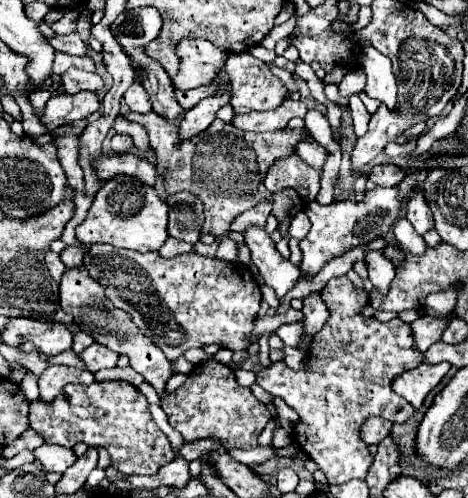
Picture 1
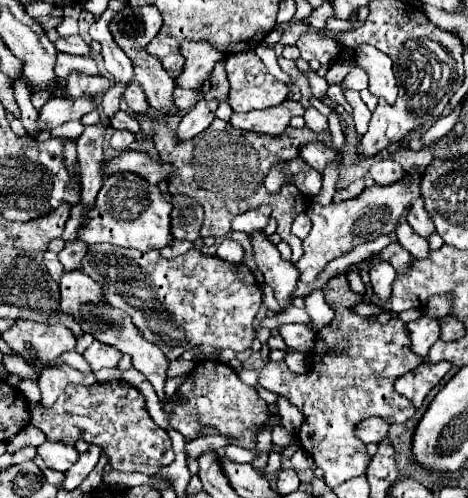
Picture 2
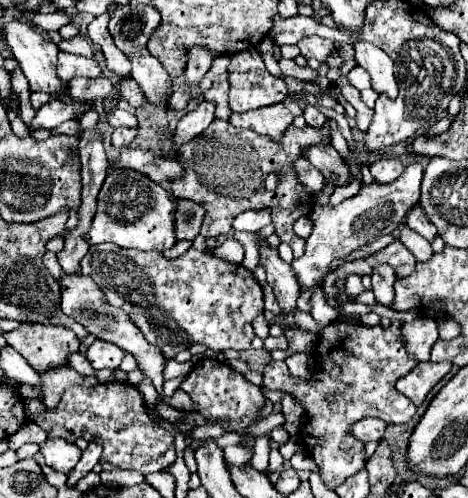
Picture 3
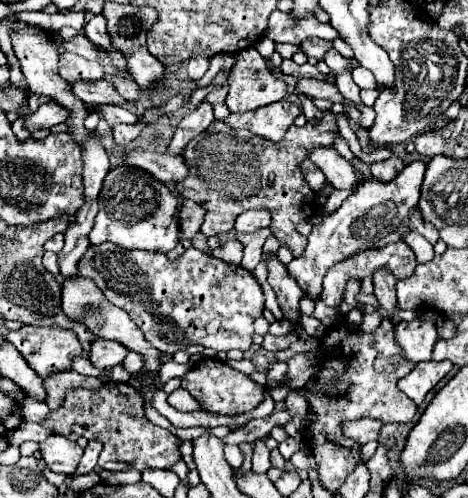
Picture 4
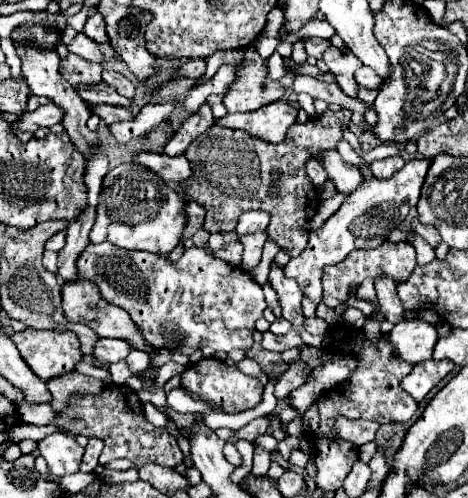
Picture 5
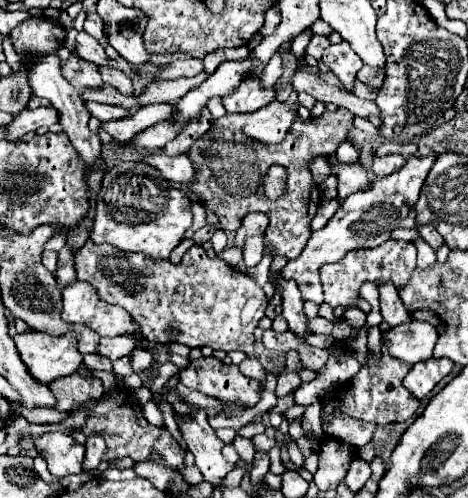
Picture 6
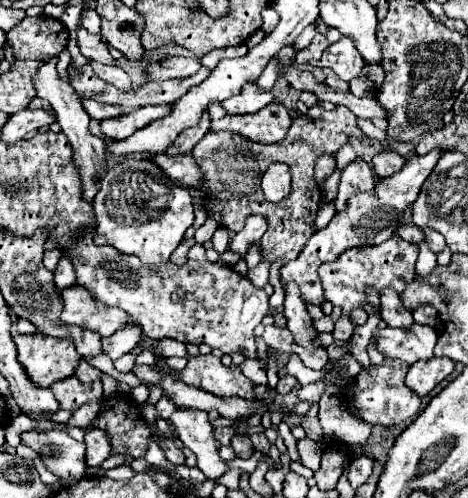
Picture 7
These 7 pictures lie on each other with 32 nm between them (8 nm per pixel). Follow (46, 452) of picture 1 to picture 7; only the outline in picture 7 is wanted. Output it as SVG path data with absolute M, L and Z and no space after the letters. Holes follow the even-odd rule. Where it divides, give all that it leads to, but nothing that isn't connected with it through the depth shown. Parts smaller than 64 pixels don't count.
M24 432L22 442L38 452L44 460L46 468L60 480L68 480L70 476L82 478L86 474L84 452L86 446L76 442L66 432Z

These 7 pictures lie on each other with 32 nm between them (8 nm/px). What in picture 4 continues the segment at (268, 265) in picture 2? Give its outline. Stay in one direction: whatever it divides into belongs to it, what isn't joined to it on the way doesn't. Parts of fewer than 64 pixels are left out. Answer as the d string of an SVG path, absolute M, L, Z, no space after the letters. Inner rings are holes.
M270 256L270 260L268 260L268 284L276 292L276 298L284 312L284 318L296 320L300 314L298 302L304 292L298 288L298 282L290 276L286 264L282 264L276 256Z

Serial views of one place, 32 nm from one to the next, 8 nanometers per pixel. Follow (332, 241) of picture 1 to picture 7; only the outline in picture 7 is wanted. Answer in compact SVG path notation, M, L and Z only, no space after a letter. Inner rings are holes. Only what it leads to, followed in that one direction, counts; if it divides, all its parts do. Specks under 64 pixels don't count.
M432 150L426 156L412 156L406 160L406 164L400 172L378 180L374 184L372 192L360 192L360 194L350 196L348 206L342 212L336 212L336 216L330 220L330 224L324 230L314 232L312 238L306 242L304 250L300 252L300 256L294 262L288 262L280 270L282 284L294 280L302 292L302 300L320 306L324 302L324 292L322 292L322 284L318 278L320 264L336 260L344 250L386 242L392 236L392 232L396 230L396 226L402 222L406 208L416 202L424 180L432 172L432 168L436 166L440 156L442 156L440 150Z

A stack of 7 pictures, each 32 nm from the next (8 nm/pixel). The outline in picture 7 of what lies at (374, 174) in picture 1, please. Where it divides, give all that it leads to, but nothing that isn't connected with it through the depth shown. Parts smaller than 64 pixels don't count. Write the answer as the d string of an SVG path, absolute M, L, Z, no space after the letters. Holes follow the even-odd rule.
M380 152L372 160L372 170L376 176L386 178L386 176L392 176L394 172L398 172L404 164L406 164L404 156L396 154L396 152Z

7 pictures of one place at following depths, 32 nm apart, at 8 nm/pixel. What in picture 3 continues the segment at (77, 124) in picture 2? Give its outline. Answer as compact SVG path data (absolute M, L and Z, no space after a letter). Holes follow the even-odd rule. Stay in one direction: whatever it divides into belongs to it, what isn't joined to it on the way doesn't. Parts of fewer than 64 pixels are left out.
M69 120L62 123L60 126L53 128L51 130L51 134L58 135L58 134L65 134L69 136L79 136L81 132L80 125L75 122L74 120Z

